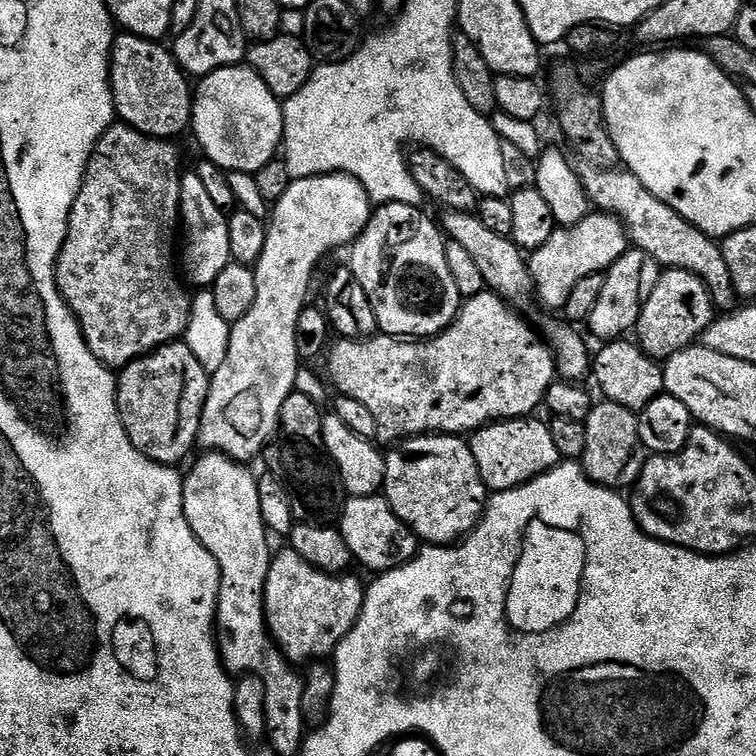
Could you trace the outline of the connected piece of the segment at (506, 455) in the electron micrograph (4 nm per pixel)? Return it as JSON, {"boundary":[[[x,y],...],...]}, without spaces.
{"boundary":[[[536,419],[498,420],[471,433],[474,462],[478,462],[482,482],[492,492],[505,492],[522,486],[561,463],[558,446],[554,446],[554,438],[550,438],[548,424]]]}

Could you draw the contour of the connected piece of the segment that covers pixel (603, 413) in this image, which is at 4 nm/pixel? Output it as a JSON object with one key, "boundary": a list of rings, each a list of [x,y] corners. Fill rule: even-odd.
{"boundary":[[[601,399],[599,402],[593,403],[584,425],[586,426],[586,450],[582,457],[582,467],[586,475],[590,477],[593,484],[601,484],[603,488],[631,489],[635,485],[636,479],[642,474],[646,459],[646,449],[638,434],[637,413],[631,412],[626,406],[618,406],[613,400]]]}

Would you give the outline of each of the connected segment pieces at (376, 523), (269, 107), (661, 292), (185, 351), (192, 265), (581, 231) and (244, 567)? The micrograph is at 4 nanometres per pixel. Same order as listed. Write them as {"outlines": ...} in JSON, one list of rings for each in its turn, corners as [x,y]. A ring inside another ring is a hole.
{"outlines":[[[[380,494],[354,496],[345,499],[340,510],[338,522],[342,538],[346,538],[346,546],[350,546],[352,551],[353,561],[357,565],[361,564],[362,567],[369,568],[372,574],[389,572],[395,568],[402,567],[406,562],[413,560],[422,547],[421,541],[404,525],[402,518],[398,518],[398,514],[394,514],[394,510],[388,505],[388,501]]],[[[243,63],[229,64],[195,85],[190,132],[196,135],[203,155],[221,170],[255,174],[273,163],[281,151],[284,109],[253,68]]],[[[670,268],[661,271],[654,290],[650,290],[642,306],[640,321],[636,323],[634,336],[647,356],[663,362],[684,348],[693,347],[717,315],[718,309],[713,304],[710,290],[702,282],[702,278],[681,268]]],[[[184,342],[163,344],[155,352],[131,360],[122,369],[116,381],[116,405],[122,426],[142,454],[146,454],[157,464],[179,465],[179,460],[188,456],[192,447],[197,447],[200,434],[200,419],[206,406],[210,375],[202,368],[198,359]]],[[[188,174],[180,181],[180,218],[182,221],[182,260],[188,271],[187,279],[193,280],[196,286],[211,286],[226,270],[228,264],[233,263],[230,250],[229,217],[225,209],[219,208],[210,198],[206,186],[202,186],[202,178],[195,174]]],[[[596,210],[593,213],[593,216],[592,213],[584,215],[576,224],[557,227],[556,232],[550,234],[550,242],[531,253],[528,269],[532,275],[534,292],[539,303],[541,300],[548,308],[563,309],[564,303],[570,298],[570,290],[574,290],[574,286],[582,282],[582,278],[595,272],[607,272],[614,262],[618,262],[618,258],[622,258],[625,252],[629,251],[628,229],[622,221],[607,212]]],[[[211,450],[189,470],[184,481],[184,513],[186,522],[190,522],[190,530],[210,550],[210,554],[218,562],[220,571],[220,589],[216,599],[216,623],[214,635],[216,647],[220,649],[220,663],[233,677],[241,678],[249,674],[260,674],[264,670],[266,654],[270,650],[270,633],[268,619],[264,613],[264,591],[266,578],[272,565],[273,549],[268,549],[270,533],[262,522],[262,509],[258,507],[257,473],[252,473],[247,463],[231,460],[223,452]]]]}

